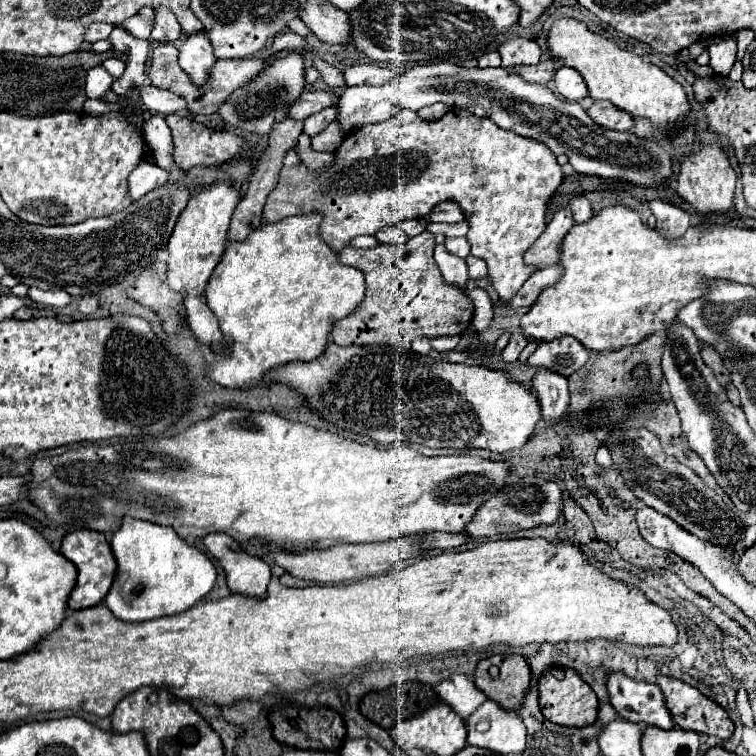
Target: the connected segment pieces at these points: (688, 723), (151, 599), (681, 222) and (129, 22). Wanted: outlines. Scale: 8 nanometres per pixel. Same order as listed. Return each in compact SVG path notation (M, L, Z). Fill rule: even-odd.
M659 677L657 679L657 685L661 687L663 695L665 695L665 705L675 721L677 727L685 729L685 731L695 731L695 733L703 733L703 735L709 735L709 737L719 737L721 741L727 741L731 739L733 735L733 723L731 719L727 717L725 709L719 707L715 701L711 701L709 697L701 695L695 687L679 681L679 679L673 679L673 677Z
M123 517L119 531L111 539L111 549L117 559L117 575L105 605L117 619L127 623L175 615L193 607L211 591L217 577L215 565L199 549L177 537L173 527Z
M649 201L649 207L651 207L653 215L657 217L657 231L665 239L677 239L691 227L689 213L671 203Z
M139 14L126 19L125 23L123 23L123 27L129 29L129 33L135 35L137 39L149 39L151 23Z

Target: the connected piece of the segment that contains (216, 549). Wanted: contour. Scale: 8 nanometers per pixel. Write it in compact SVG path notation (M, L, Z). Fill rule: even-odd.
M211 533L203 539L203 543L213 559L217 559L223 567L231 593L255 599L267 597L271 567L263 559L237 549L239 545L225 533Z

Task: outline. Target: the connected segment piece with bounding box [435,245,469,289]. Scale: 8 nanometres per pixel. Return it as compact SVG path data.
M437 245L435 247L435 261L443 273L443 279L459 289L463 289L469 281L467 277L467 265L465 265L465 259L461 257L455 257L455 255L449 255L447 249L443 245Z

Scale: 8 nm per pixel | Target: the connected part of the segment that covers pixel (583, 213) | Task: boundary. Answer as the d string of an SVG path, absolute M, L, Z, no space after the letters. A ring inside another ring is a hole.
M575 195L575 197L569 201L569 205L571 205L571 209L573 209L573 219L575 219L577 223L583 223L583 221L587 221L587 219L593 215L591 203L589 203L589 199L587 199L585 195Z

